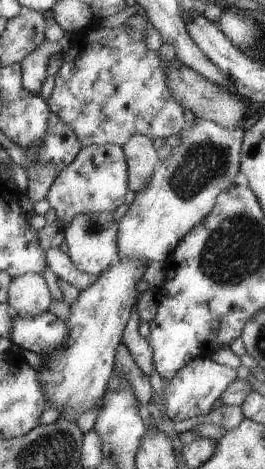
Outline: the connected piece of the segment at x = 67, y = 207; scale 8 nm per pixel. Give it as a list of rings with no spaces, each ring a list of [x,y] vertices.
[[[87,145],[73,163],[55,177],[45,199],[56,212],[63,229],[70,226],[77,215],[113,213],[125,202],[129,190],[129,165],[124,150],[119,145]]]

